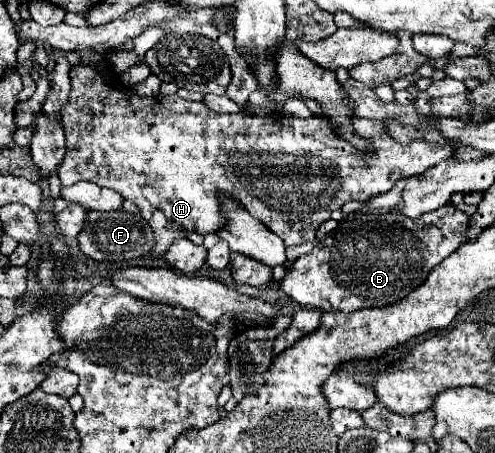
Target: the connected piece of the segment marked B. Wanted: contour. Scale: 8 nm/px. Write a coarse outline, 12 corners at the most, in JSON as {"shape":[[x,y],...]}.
{"shape":[[452,203],[350,213],[278,287],[356,311],[418,289],[466,243]]}

